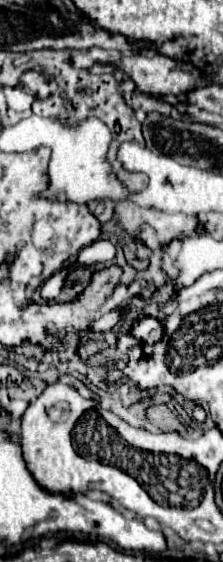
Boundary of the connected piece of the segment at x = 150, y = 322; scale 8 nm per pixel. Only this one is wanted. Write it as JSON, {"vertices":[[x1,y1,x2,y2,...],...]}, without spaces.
{"vertices":[[141,317,133,323,133,327,129,329,129,333,139,339,141,343,157,343,159,339,163,339,163,323,157,317]]}

